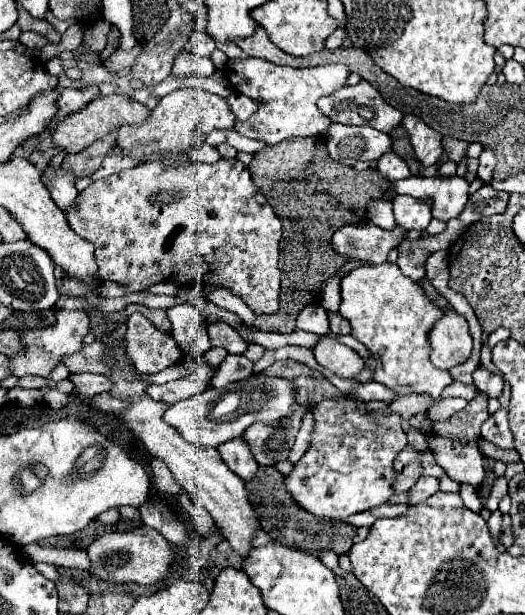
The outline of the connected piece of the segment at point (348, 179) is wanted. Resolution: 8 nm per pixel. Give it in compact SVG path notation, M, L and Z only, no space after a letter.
M291 137L287 141L281 141L279 145L265 147L263 151L253 155L253 161L249 163L251 179L259 187L259 191L269 199L271 207L275 209L277 217L283 223L283 235L279 243L279 263L281 263L281 307L277 313L261 315L255 319L255 325L263 331L271 333L293 333L295 331L295 319L301 313L301 309L307 303L319 303L321 299L321 287L327 279L337 275L337 271L347 263L347 257L339 257L331 249L331 237L339 225L357 225L365 221L367 215L367 203L371 199L383 197L383 187L387 187L387 179L383 179L375 169L367 171L355 171L353 167L341 165L333 161L327 153L325 141L321 137Z

